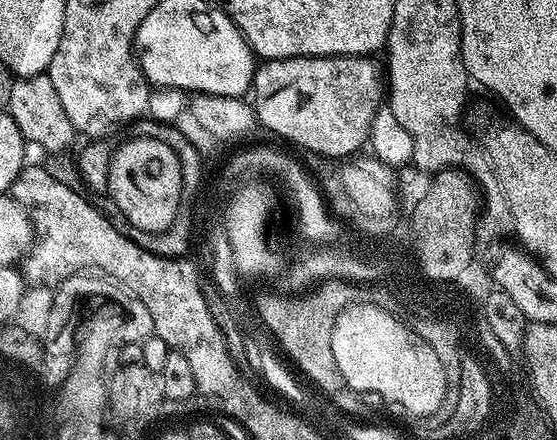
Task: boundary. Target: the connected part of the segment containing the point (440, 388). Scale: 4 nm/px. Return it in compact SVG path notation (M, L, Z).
M381 304L349 305L336 319L336 327L332 331L332 355L336 355L336 367L340 367L345 388L359 389L362 393L375 393L386 401L395 401L403 405L418 419L435 413L444 403L446 394L446 376L444 367L440 367L440 359L436 359L436 351L427 343L422 335L414 332L403 321L399 321Z

